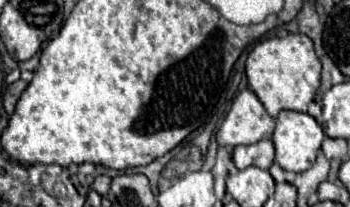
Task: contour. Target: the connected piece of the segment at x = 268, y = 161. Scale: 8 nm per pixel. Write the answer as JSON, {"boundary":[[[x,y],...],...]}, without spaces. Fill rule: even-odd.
{"boundary":[[[260,140],[252,146],[236,146],[232,152],[232,160],[240,170],[248,166],[258,166],[262,170],[268,170],[274,162],[274,144],[272,140]]]}

